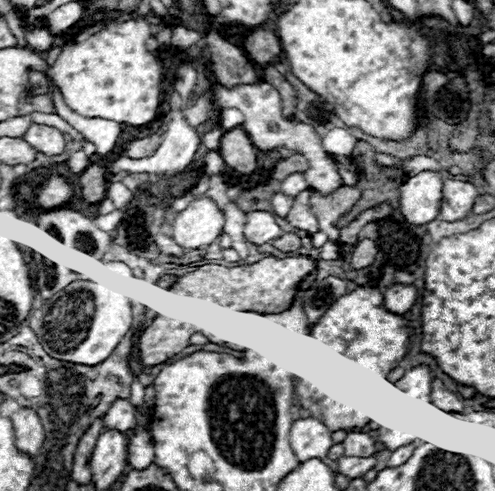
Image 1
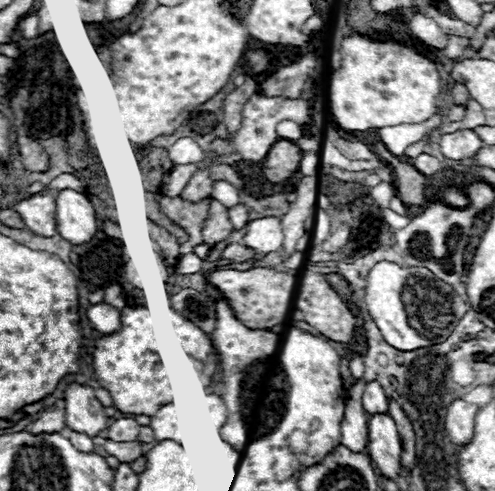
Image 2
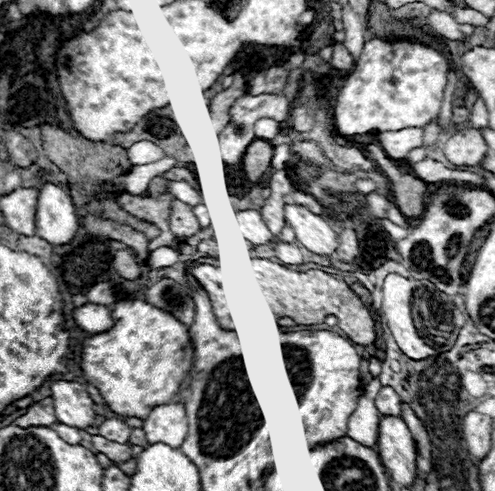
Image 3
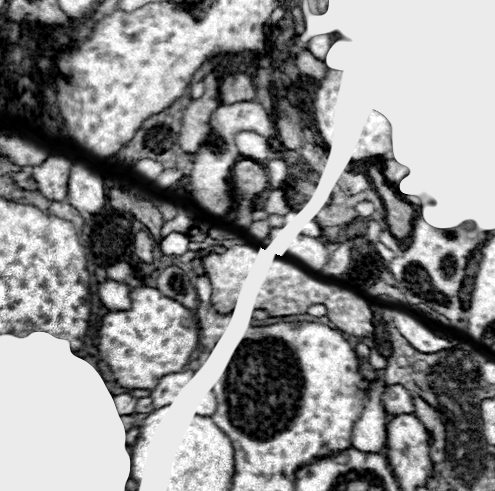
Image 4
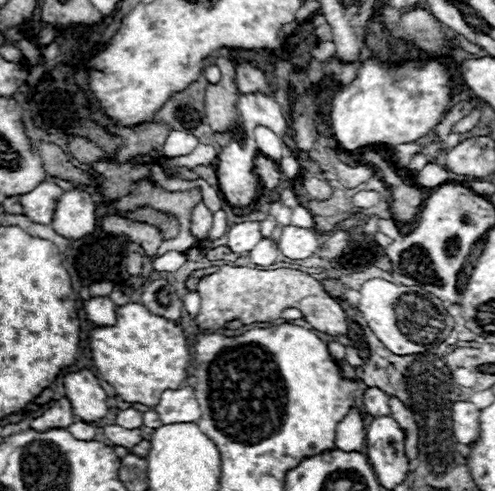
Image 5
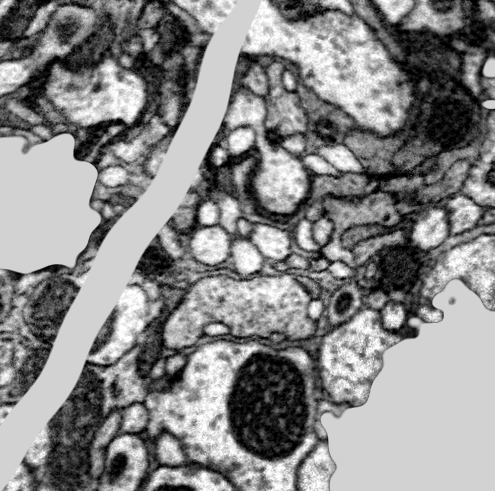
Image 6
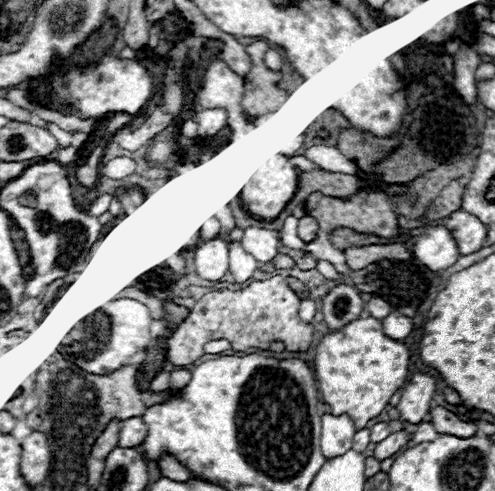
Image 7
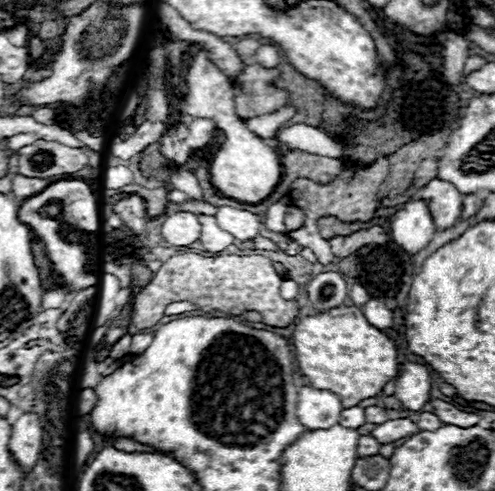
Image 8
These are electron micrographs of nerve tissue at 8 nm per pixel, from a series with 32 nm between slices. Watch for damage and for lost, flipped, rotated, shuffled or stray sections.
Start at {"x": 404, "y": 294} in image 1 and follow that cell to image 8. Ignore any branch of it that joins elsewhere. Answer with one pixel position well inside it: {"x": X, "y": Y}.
{"x": 379, "y": 316}

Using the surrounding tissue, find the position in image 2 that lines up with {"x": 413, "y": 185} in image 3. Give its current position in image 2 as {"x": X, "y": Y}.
{"x": 412, "y": 176}

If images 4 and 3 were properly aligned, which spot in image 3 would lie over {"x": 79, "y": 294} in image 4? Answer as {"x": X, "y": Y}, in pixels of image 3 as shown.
{"x": 55, "y": 323}

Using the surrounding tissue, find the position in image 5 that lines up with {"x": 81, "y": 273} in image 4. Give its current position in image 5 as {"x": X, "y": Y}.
{"x": 65, "y": 290}

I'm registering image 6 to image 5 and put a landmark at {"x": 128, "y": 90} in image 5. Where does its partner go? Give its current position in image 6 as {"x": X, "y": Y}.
{"x": 379, "y": 103}

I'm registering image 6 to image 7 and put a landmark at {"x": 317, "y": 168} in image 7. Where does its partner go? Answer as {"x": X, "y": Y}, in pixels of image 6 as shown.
{"x": 329, "y": 168}

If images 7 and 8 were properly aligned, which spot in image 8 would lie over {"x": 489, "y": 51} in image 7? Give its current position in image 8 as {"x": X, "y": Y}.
{"x": 481, "y": 42}

